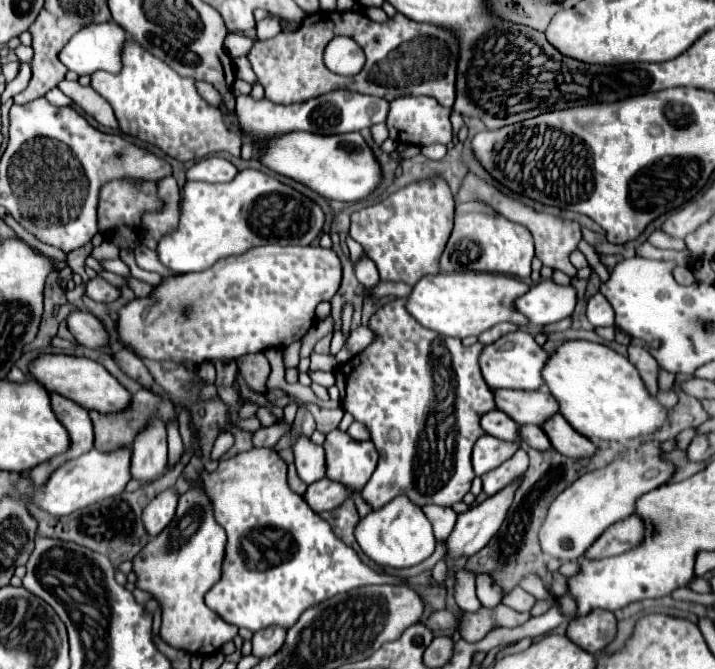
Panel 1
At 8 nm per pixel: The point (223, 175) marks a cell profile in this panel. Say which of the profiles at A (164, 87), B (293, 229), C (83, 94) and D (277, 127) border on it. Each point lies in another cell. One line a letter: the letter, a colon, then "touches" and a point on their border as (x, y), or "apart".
A: touches (207, 156)
B: touches (214, 182)
C: apart
D: apart

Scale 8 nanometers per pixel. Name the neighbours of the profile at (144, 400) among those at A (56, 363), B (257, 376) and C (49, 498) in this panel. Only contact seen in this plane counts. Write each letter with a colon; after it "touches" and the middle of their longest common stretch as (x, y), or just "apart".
A: touches (112, 411)
B: apart
C: touches (112, 450)

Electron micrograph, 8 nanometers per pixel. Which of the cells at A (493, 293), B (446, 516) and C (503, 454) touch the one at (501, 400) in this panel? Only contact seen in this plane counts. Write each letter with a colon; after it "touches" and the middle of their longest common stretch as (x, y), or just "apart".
A: apart
B: apart
C: apart

